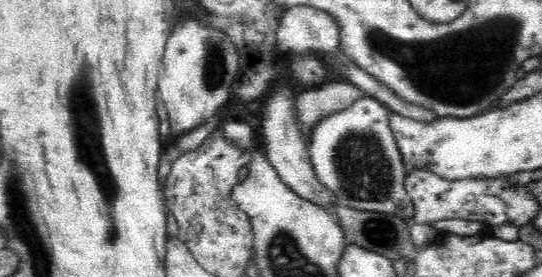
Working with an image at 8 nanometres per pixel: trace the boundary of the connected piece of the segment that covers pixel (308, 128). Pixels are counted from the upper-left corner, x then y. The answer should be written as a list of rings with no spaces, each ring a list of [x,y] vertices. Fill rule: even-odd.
[[[347,80],[304,90],[295,102],[302,137],[309,144],[311,133],[321,120],[354,106],[362,99],[371,99],[371,96]]]

